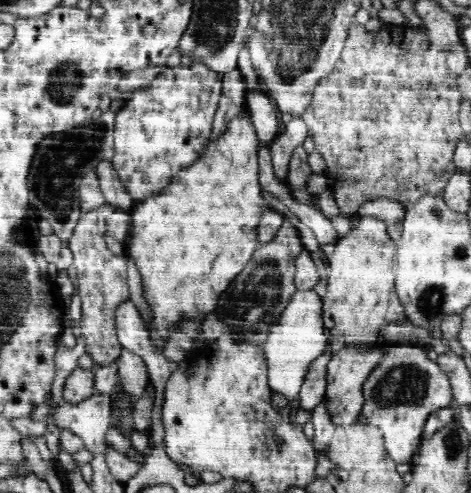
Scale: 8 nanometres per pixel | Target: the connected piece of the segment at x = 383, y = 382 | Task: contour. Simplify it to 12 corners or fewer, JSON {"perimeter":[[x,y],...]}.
{"perimeter":[[394,344],[364,383],[361,414],[398,463],[450,407],[450,372]]}

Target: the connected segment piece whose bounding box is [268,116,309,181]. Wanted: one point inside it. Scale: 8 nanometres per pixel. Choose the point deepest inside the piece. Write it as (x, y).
(295, 135)

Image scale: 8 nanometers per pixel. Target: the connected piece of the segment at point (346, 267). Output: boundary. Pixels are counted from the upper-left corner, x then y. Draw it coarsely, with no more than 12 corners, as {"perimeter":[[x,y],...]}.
{"perimeter":[[358,216],[329,256],[322,326],[346,344],[410,323],[397,241]]}

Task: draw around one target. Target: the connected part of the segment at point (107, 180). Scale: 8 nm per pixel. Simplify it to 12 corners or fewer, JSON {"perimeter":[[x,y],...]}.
{"perimeter":[[110,161],[97,178],[108,205],[131,213],[137,202],[121,184]]}

